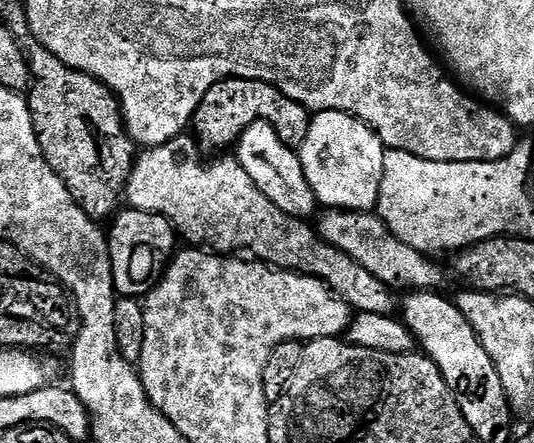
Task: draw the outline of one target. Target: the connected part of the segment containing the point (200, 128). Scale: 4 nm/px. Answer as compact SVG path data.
M235 78L219 80L217 84L210 86L210 90L206 90L206 98L202 98L202 102L198 106L194 117L194 136L201 149L224 148L220 150L228 150L235 145L243 132L246 131L255 120L265 120L278 134L278 138L282 138L282 142L286 147L298 150L302 146L302 142L306 142L306 134L310 130L312 116L308 109L303 108L298 102L286 98L286 94L279 92L272 84L267 84L261 80L238 80Z

